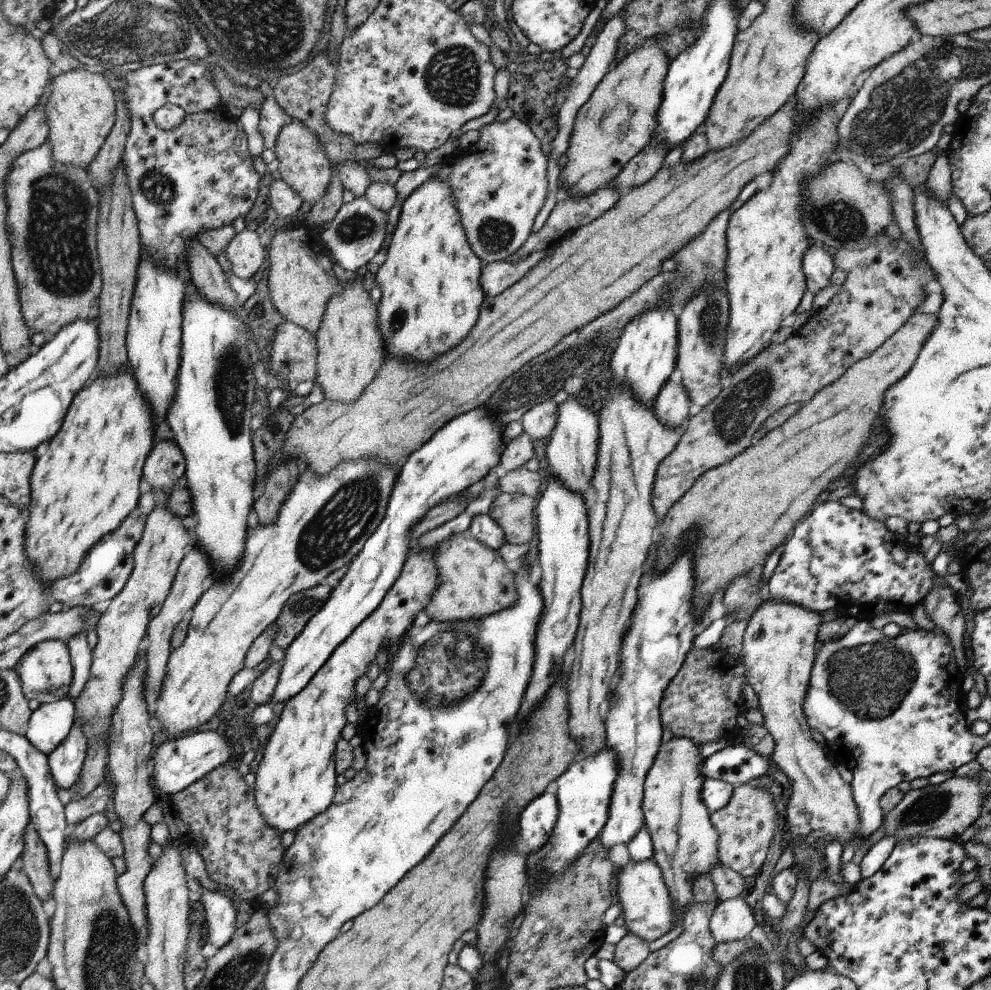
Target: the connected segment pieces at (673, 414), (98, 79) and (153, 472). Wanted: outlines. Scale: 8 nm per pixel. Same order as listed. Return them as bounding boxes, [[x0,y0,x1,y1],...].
[[651,377,691,427],[46,66,118,169],[144,440,186,495]]

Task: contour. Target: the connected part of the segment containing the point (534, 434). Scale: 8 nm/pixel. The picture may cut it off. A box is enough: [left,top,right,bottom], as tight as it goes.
[521,399,557,439]

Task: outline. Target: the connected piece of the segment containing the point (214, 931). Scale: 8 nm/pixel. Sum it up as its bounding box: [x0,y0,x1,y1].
[188,878,238,949]

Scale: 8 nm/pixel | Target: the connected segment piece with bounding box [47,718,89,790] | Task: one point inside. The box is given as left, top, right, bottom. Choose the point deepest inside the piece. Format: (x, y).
(66, 762)

